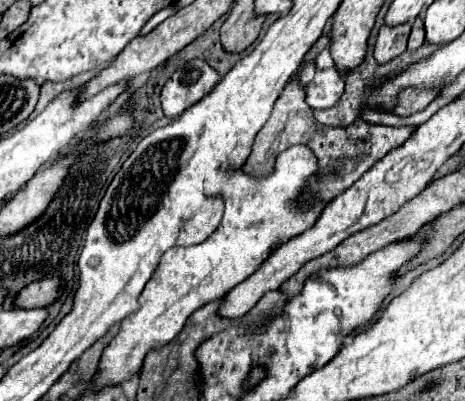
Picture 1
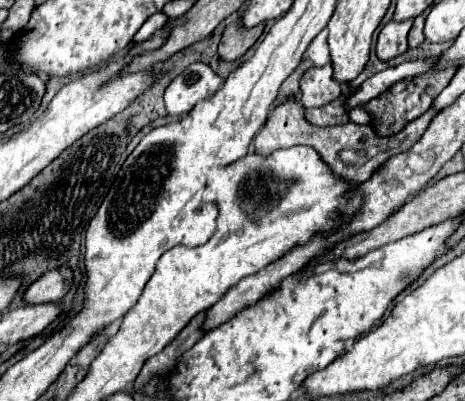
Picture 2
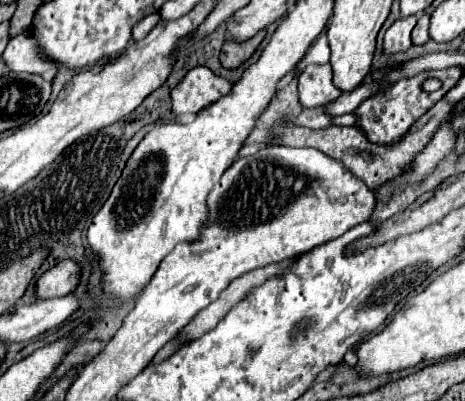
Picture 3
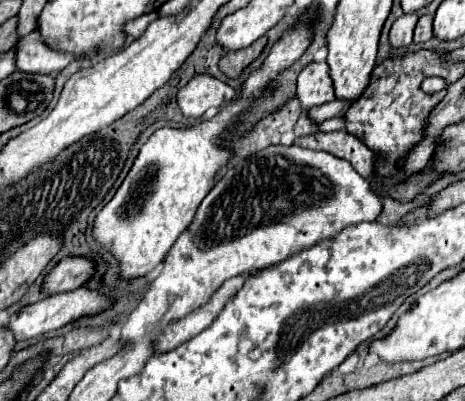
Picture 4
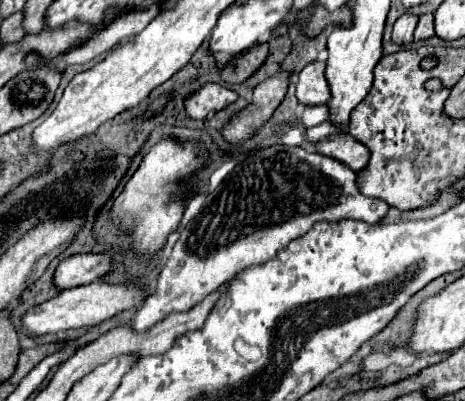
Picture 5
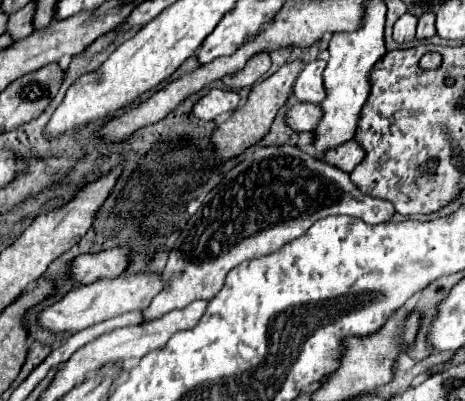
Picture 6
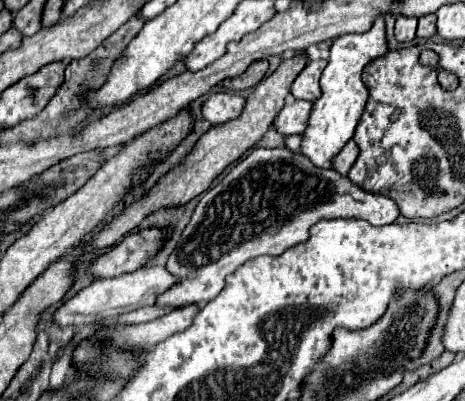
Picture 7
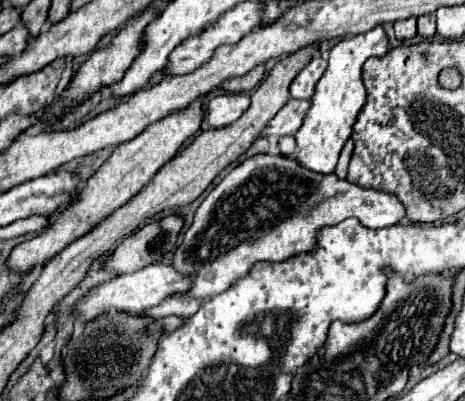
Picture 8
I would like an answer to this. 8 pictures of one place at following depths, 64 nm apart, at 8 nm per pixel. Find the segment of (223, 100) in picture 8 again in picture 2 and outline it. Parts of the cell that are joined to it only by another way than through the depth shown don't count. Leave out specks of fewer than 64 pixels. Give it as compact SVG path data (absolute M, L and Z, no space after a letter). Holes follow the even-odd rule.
M202 62L190 64L166 88L164 100L166 100L168 114L182 116L190 112L196 106L196 102L206 100L208 96L216 94L216 88L220 88L220 84L224 84L224 78L220 78L210 66Z

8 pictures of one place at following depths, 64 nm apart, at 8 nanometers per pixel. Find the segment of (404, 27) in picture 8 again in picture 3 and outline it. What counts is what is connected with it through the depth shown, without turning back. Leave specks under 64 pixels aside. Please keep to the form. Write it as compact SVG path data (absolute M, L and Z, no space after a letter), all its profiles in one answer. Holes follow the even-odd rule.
M408 16L408 18L398 18L384 36L384 52L386 54L394 54L394 52L402 52L408 50L412 46L410 40L410 32L416 26L416 16Z

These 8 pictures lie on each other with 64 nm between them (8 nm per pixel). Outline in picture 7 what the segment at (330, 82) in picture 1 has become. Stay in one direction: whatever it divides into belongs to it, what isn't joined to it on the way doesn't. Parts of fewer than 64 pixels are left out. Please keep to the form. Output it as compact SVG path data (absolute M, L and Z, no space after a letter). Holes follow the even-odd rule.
M310 60L306 68L298 74L298 78L292 84L292 96L298 100L314 102L320 96L320 74L326 68L326 60Z

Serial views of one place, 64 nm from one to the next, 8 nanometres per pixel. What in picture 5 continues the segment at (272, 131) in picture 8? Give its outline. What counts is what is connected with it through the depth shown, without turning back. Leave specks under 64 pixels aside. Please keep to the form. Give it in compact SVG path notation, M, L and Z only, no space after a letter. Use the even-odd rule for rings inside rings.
M306 106L304 112L300 114L300 122L304 128L312 128L318 126L322 122L328 120L328 106Z

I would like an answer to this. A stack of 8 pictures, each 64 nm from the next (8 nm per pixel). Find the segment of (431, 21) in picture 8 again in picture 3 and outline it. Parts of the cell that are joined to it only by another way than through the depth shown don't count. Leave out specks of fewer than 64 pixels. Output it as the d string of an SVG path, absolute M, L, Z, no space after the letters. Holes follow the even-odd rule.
M424 14L424 16L418 18L418 24L416 24L414 32L412 32L412 42L414 44L424 44L424 42L430 40L430 36L428 36L428 24L430 24L430 16L428 14Z

